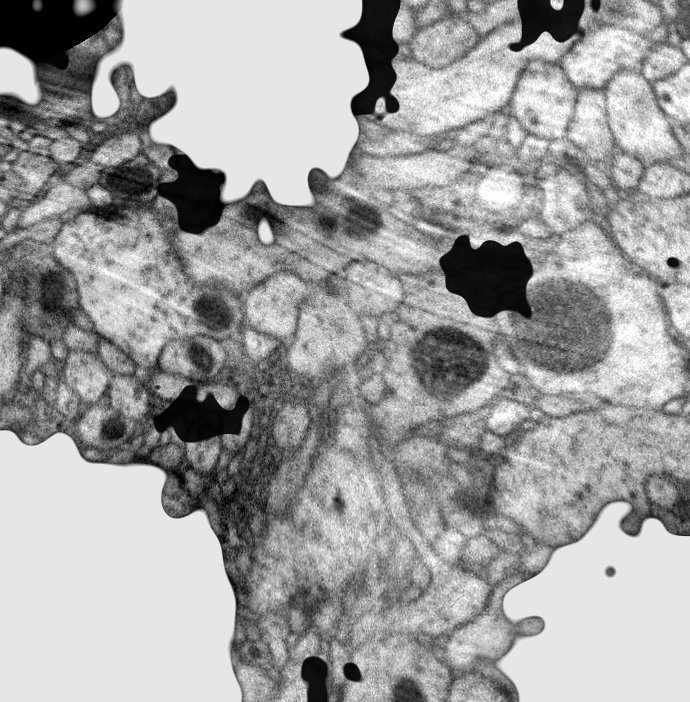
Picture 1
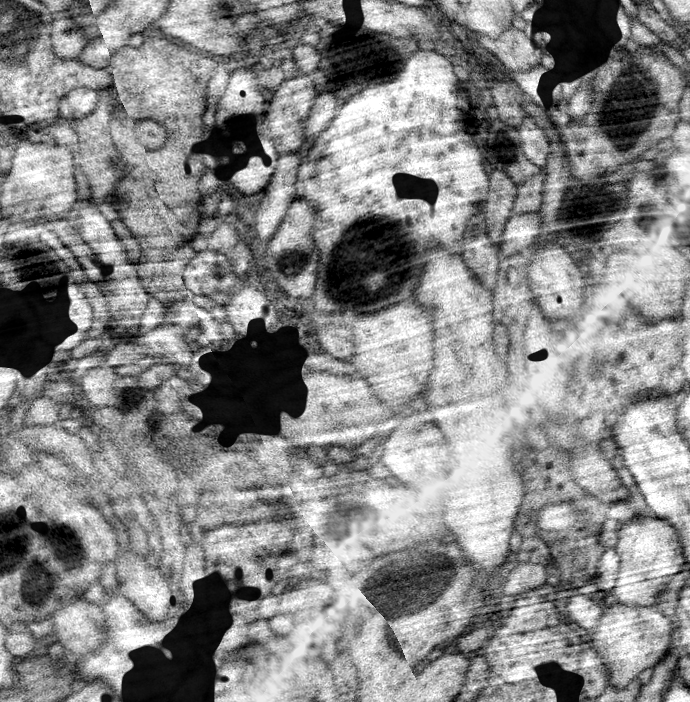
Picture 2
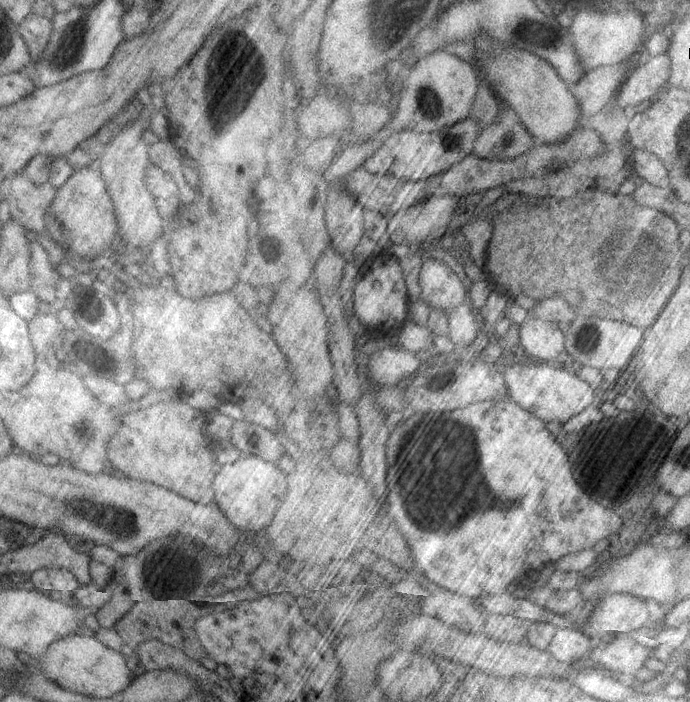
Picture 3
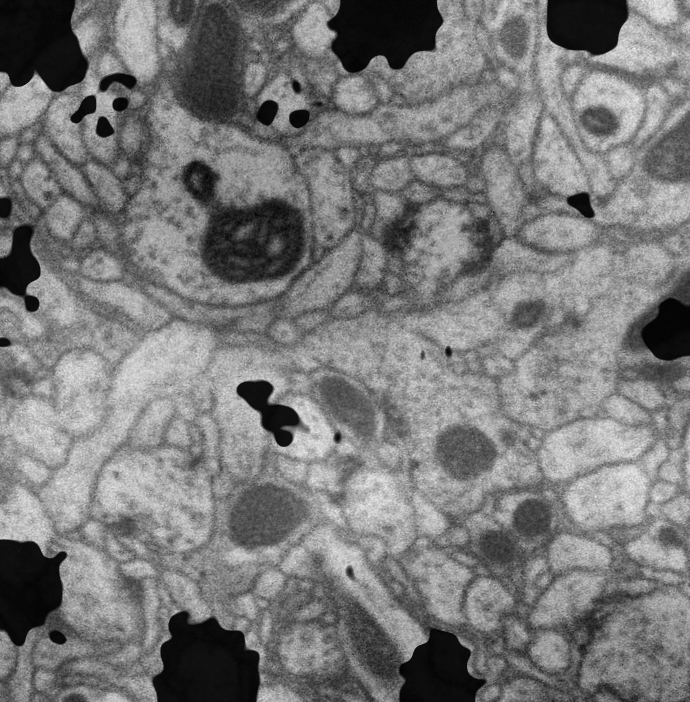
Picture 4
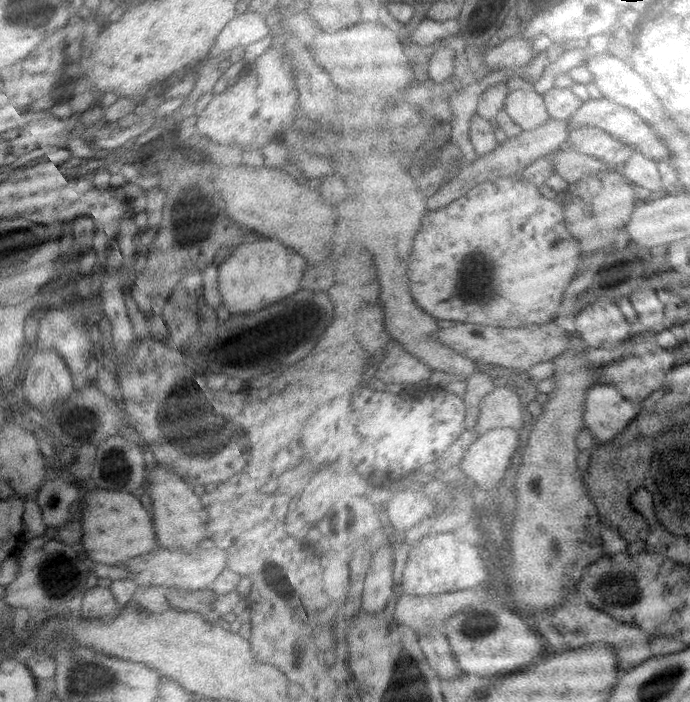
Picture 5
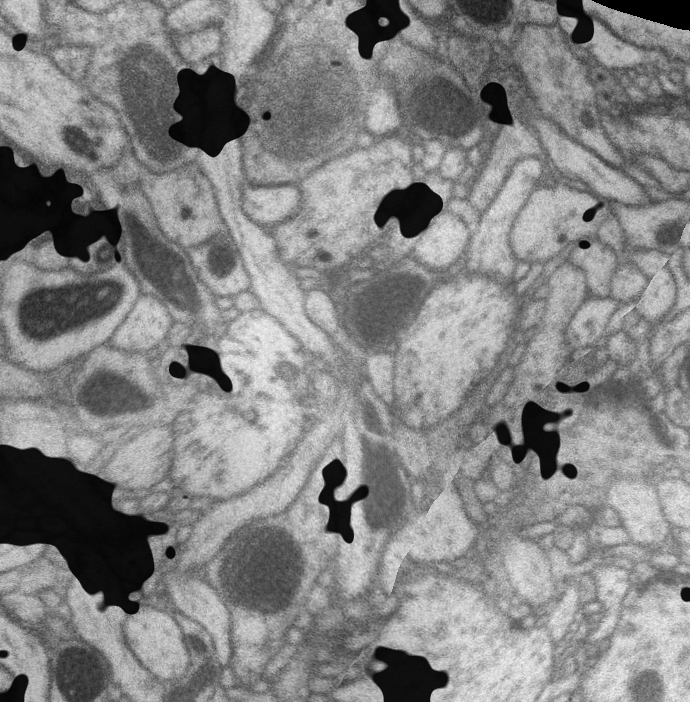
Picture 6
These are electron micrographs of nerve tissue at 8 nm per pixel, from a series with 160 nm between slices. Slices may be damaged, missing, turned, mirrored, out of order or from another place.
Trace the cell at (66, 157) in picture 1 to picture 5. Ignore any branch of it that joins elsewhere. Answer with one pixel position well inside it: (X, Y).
(560, 105)

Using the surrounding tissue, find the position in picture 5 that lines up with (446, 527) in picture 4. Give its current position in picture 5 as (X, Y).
(128, 370)

